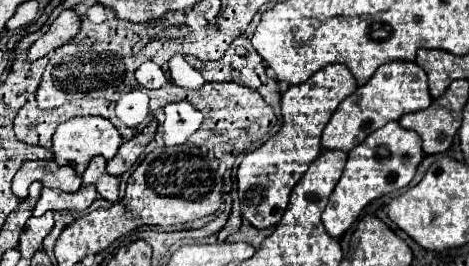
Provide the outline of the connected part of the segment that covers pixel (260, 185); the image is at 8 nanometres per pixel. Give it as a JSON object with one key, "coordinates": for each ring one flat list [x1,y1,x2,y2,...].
{"coordinates":[[328,64,302,84,290,86,282,94,282,128,254,152,244,154,238,166,238,196,242,216,256,228,276,226,288,206,294,184,320,154,320,136,338,104,356,90,356,80,344,64]]}

